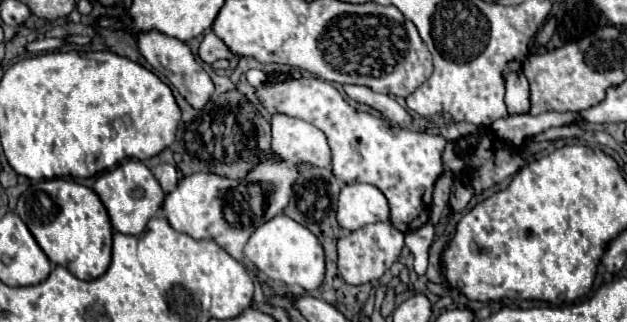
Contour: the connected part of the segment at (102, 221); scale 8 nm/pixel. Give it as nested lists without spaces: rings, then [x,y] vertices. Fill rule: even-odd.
[[[65,178],[45,179],[31,185],[17,203],[17,215],[31,229],[51,263],[67,267],[71,275],[91,281],[101,277],[111,263],[111,223],[97,193]]]

